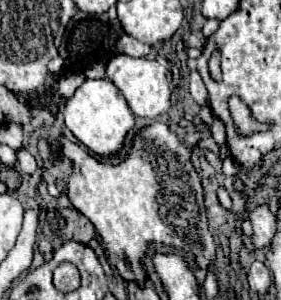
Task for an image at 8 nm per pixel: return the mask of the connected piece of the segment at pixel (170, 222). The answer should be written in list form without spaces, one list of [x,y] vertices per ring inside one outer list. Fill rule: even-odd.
[[[153,122],[141,128],[133,136],[131,152],[119,164],[107,164],[91,156],[87,148],[83,148],[81,144],[71,142],[67,136],[59,138],[59,156],[71,160],[71,174],[67,180],[67,198],[81,214],[85,214],[93,222],[103,246],[107,248],[109,262],[115,264],[115,268],[125,280],[137,278],[137,282],[141,282],[141,278],[147,276],[143,268],[143,256],[149,242],[185,250],[193,258],[195,268],[213,268],[215,242],[213,242],[213,234],[209,232],[209,224],[205,216],[199,174],[195,166],[191,164],[191,152],[195,144],[197,144],[195,134],[187,134],[185,142],[181,142],[181,138],[175,132],[171,132],[165,122]]]

